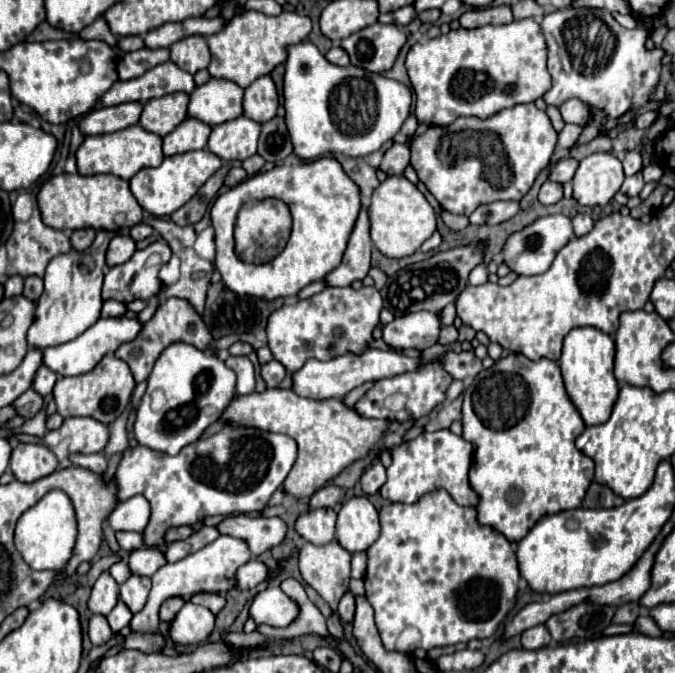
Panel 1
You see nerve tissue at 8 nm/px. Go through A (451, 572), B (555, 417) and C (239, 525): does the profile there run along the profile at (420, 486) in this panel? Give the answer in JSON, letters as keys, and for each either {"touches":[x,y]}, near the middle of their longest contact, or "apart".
{"A":{"touches":[432,491]},"B":{"touches":[470,467]},"C":"apart"}

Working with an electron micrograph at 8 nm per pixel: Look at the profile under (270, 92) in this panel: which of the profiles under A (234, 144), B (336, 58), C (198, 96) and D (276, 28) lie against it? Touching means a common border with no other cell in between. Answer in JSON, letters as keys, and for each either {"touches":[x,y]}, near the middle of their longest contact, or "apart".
{"A":{"touches":[252,119]},"B":"apart","C":{"touches":[242,102]},"D":{"touches":[256,79]}}

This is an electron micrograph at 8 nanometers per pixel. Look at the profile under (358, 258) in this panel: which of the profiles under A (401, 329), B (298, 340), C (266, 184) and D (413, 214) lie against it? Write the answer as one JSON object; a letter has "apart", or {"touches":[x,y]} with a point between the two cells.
{"A":"apart","B":{"touches":[338,287]},"C":{"touches":[346,245]},"D":{"touches":[369,227]}}

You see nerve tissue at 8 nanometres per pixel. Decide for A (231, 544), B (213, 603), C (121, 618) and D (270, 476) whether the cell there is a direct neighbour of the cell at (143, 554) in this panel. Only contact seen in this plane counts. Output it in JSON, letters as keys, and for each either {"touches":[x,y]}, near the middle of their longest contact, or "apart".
{"A":{"touches":[159,568]},"B":"apart","C":"apart","D":{"touches":[153,547]}}

